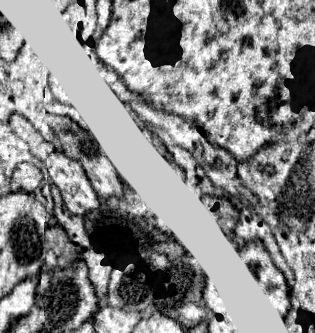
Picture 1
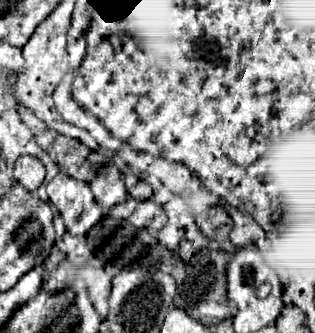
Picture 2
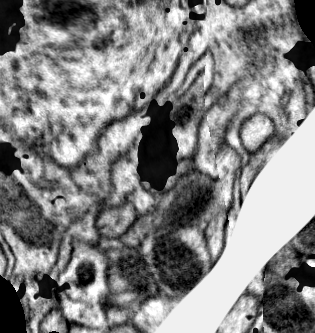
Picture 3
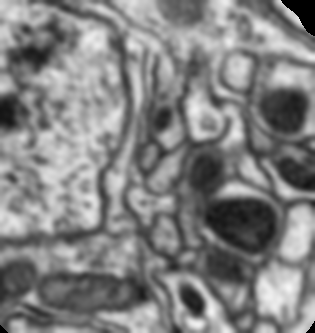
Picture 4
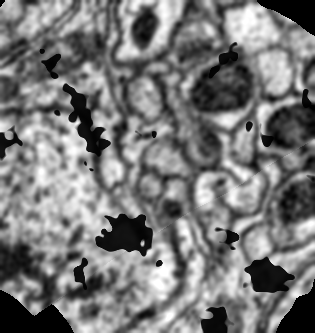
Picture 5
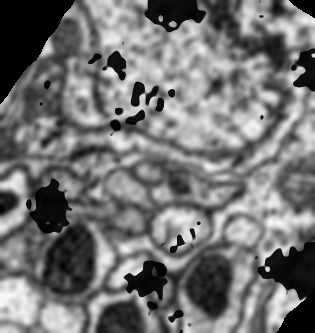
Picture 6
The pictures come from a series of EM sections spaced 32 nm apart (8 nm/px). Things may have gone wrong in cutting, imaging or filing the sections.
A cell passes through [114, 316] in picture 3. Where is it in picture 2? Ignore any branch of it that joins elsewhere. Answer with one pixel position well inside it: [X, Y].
[222, 330]

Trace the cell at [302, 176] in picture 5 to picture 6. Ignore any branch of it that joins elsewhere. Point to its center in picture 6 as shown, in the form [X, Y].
[209, 292]

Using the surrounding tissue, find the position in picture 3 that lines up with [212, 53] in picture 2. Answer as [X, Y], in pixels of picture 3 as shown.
[55, 13]

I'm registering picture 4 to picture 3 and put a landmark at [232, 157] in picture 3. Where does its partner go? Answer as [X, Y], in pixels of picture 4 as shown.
[231, 105]

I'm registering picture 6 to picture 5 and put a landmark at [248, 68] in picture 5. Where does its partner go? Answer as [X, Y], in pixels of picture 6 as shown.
[52, 292]

